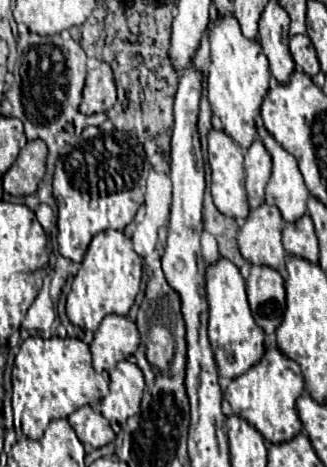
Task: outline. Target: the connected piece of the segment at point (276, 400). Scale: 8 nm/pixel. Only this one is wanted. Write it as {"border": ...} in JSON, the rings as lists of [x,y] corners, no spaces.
{"border":[[[269,348],[259,364],[247,370],[243,376],[233,378],[225,390],[225,398],[231,404],[235,416],[247,420],[267,442],[281,444],[301,432],[301,420],[297,414],[297,398],[305,392],[303,374],[297,362],[289,360],[277,348]]]}

